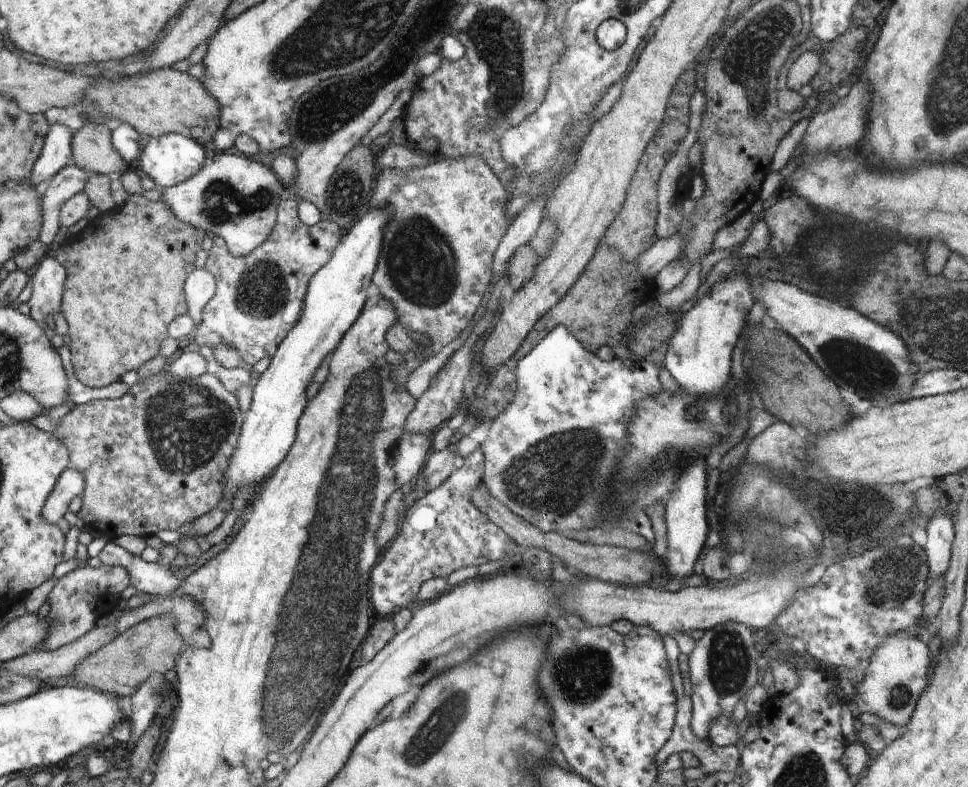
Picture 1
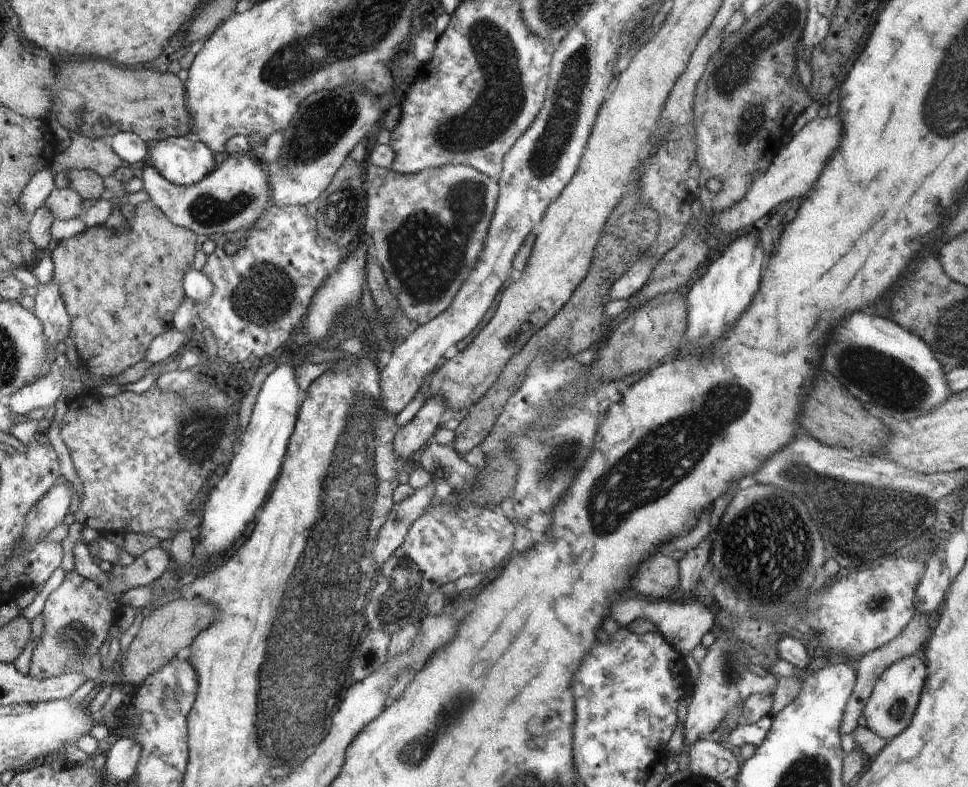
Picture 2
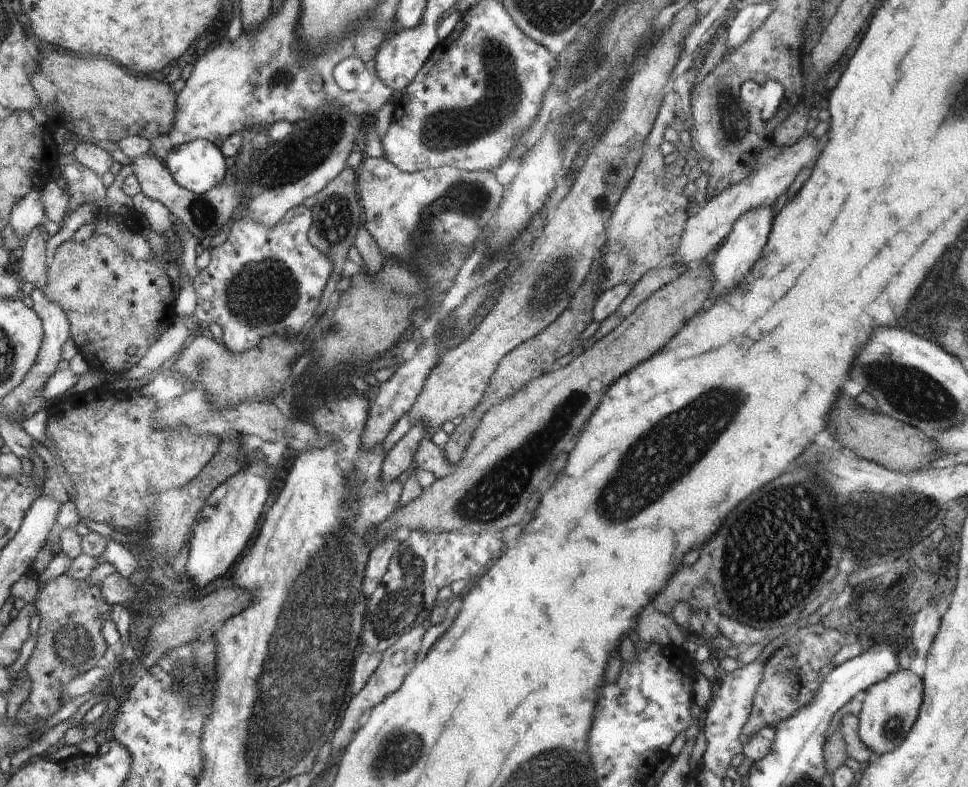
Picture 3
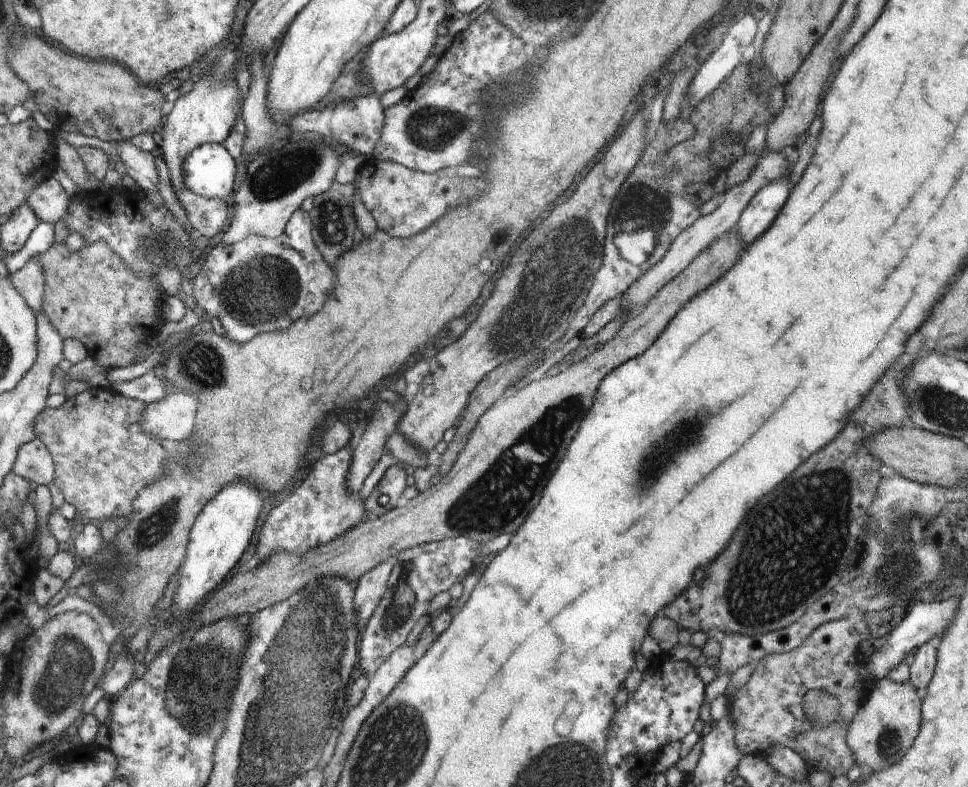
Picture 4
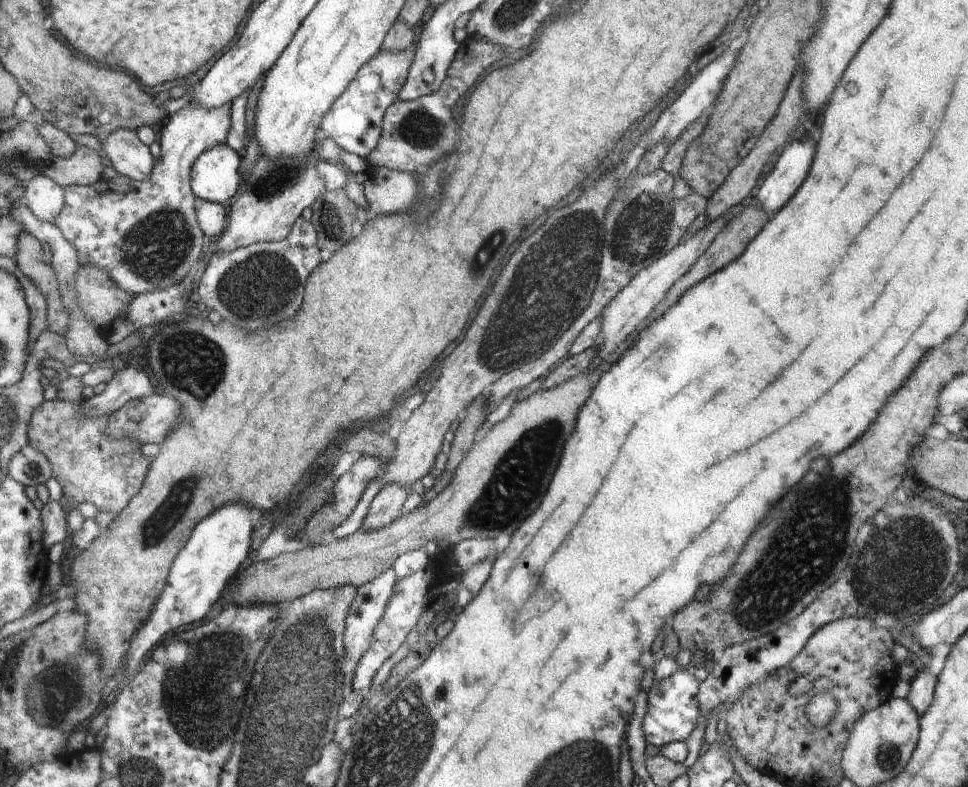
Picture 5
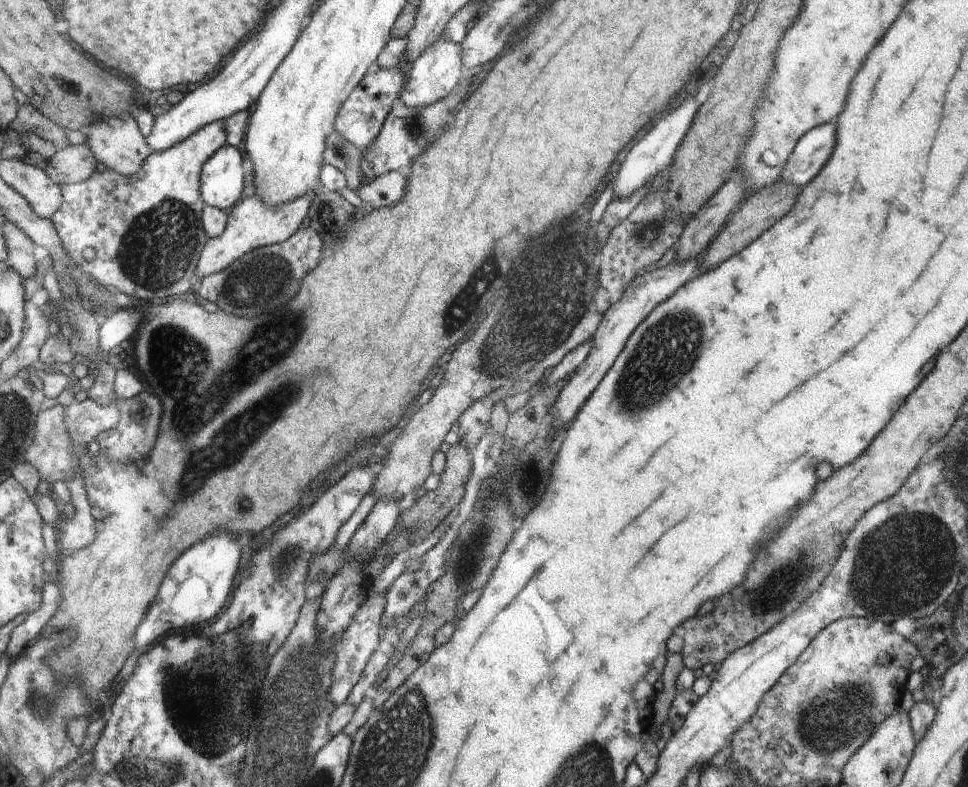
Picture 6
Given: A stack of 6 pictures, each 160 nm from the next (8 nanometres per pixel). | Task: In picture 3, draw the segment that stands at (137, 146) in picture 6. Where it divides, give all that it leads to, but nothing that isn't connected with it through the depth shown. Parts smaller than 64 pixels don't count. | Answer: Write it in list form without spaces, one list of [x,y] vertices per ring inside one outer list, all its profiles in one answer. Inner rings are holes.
[[[146,153],[132,159],[132,162],[133,174],[138,179],[142,194],[152,200],[162,202],[170,210],[173,219],[182,221],[200,241],[204,240],[204,238],[210,238],[210,236],[216,236],[220,232],[220,228],[224,228],[224,224],[230,222],[230,218],[234,216],[234,212],[238,208],[240,200],[238,200],[236,192],[244,190],[243,184],[236,182],[232,186],[227,187],[220,185],[201,195],[178,184],[167,165],[163,164],[156,156],[149,156]],[[224,187],[226,187],[226,190],[224,190]]]

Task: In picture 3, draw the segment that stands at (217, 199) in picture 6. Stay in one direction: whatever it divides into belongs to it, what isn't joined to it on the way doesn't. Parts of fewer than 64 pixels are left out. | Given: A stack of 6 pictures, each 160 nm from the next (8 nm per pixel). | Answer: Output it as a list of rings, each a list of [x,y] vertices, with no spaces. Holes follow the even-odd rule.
[[[196,139],[170,150],[166,164],[176,182],[185,189],[204,195],[220,186],[226,174],[226,160],[212,141]]]

